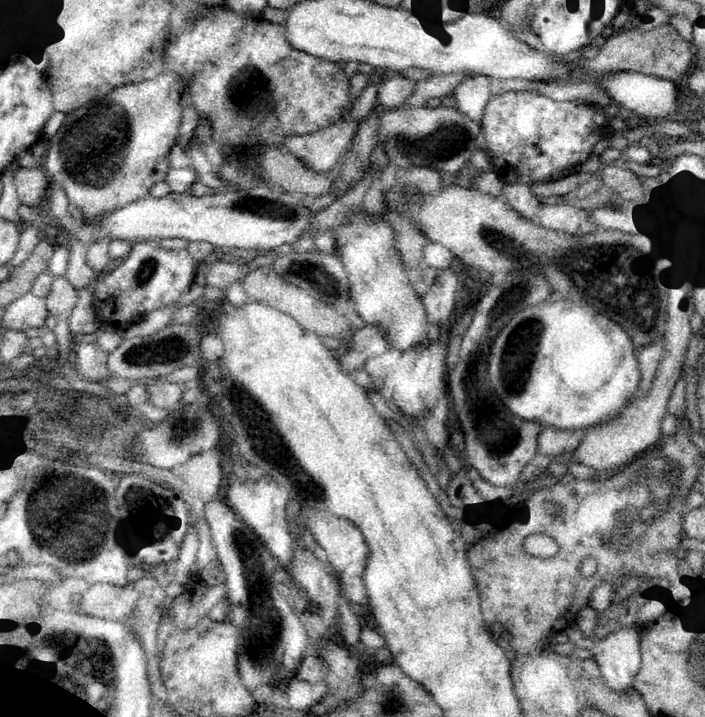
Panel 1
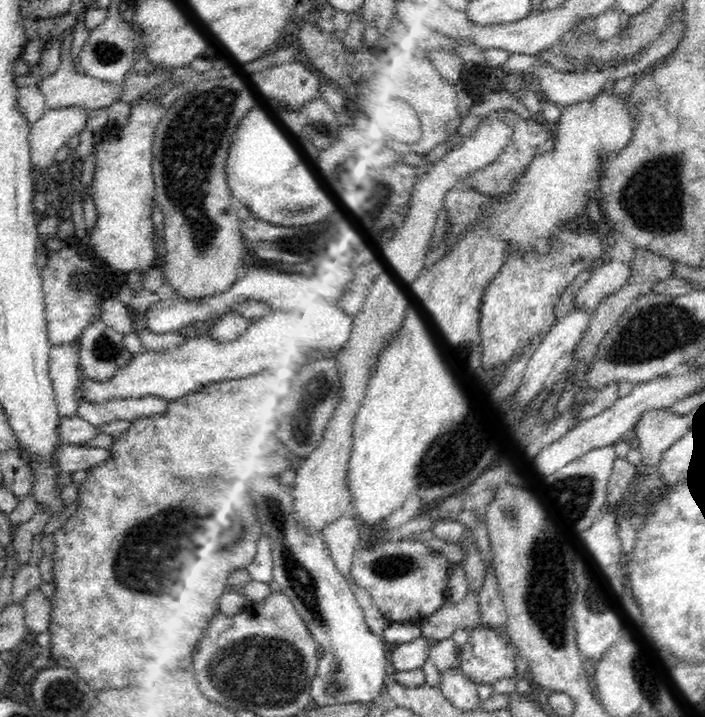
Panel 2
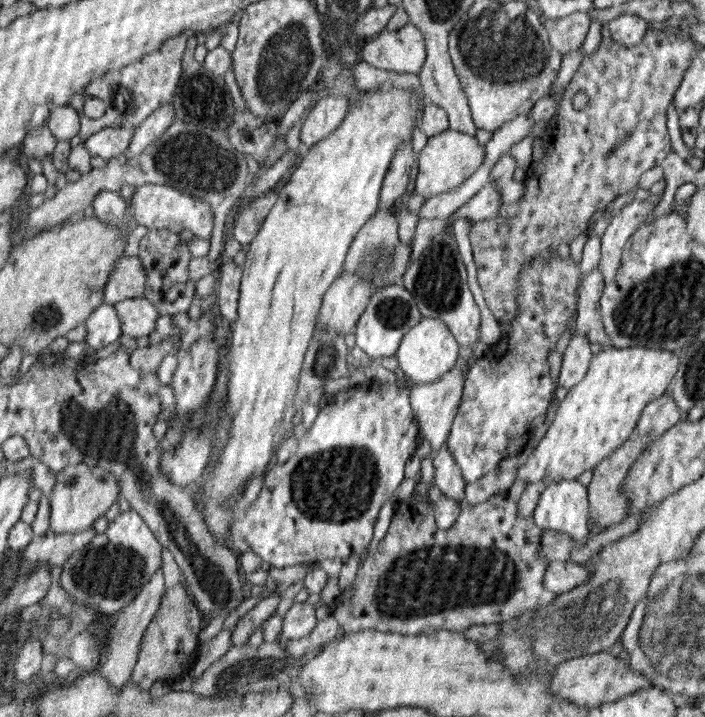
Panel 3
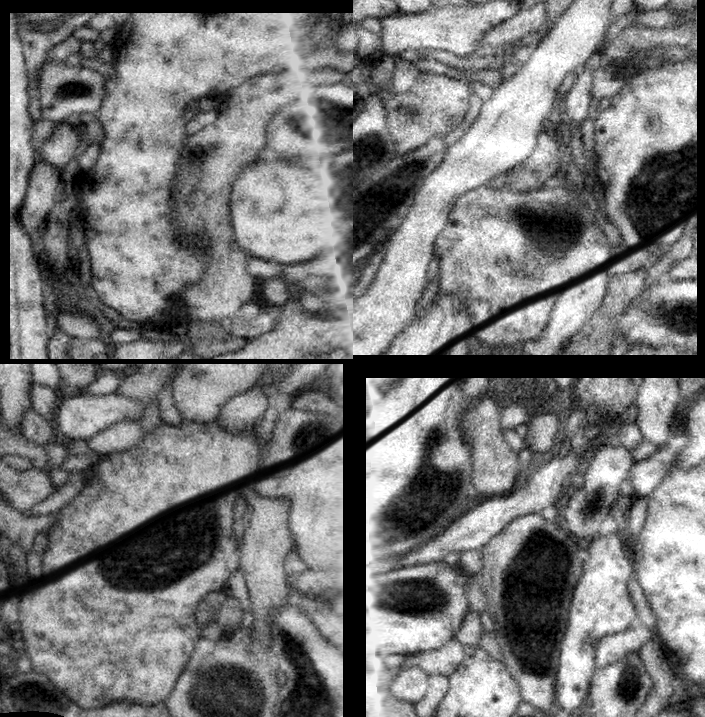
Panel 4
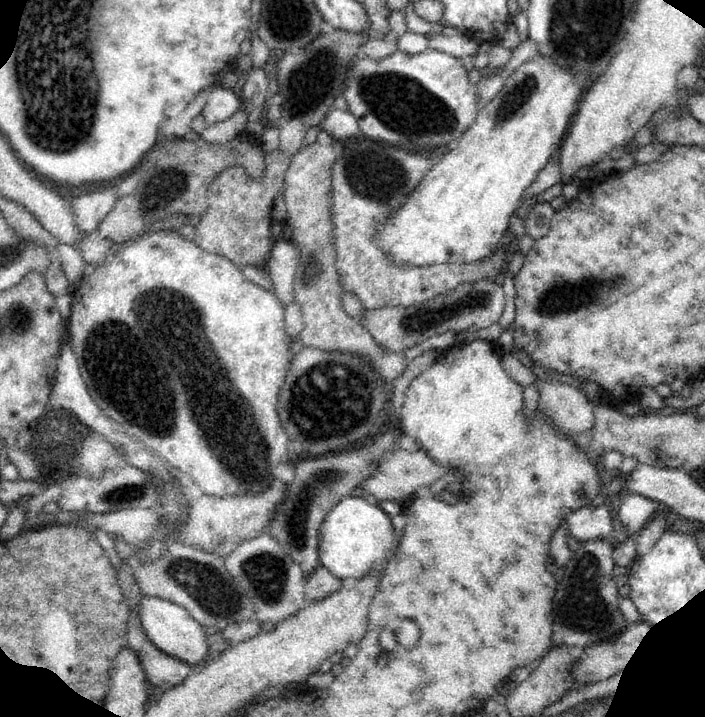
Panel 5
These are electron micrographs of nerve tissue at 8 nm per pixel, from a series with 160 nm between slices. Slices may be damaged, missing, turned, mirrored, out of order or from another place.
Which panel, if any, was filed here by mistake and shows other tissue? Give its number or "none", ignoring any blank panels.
3

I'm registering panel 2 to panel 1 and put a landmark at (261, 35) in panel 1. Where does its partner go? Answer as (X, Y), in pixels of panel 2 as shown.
(93, 570)

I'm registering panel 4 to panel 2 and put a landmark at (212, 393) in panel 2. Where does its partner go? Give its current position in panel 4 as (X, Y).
(201, 419)

